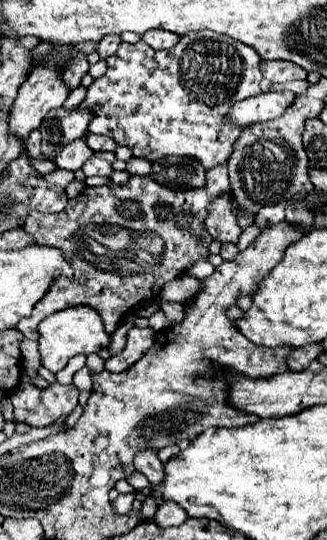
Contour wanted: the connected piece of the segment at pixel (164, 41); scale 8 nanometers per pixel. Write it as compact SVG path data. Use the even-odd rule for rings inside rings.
M150 30L142 34L142 40L152 46L154 50L170 50L178 44L178 34L170 34L168 30Z

